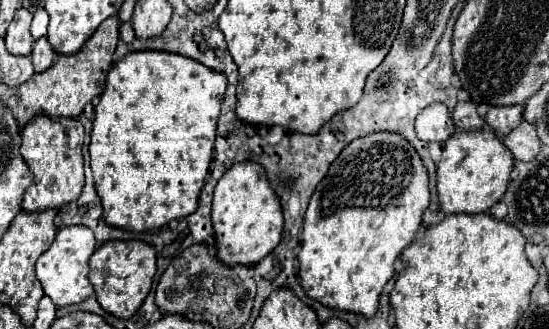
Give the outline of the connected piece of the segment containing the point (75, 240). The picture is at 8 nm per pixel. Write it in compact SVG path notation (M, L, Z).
M65 226L57 232L53 244L49 250L43 252L43 256L37 260L37 280L43 284L45 294L53 300L55 306L69 306L77 304L93 294L93 286L87 278L89 274L89 256L95 250L95 236L85 226Z

